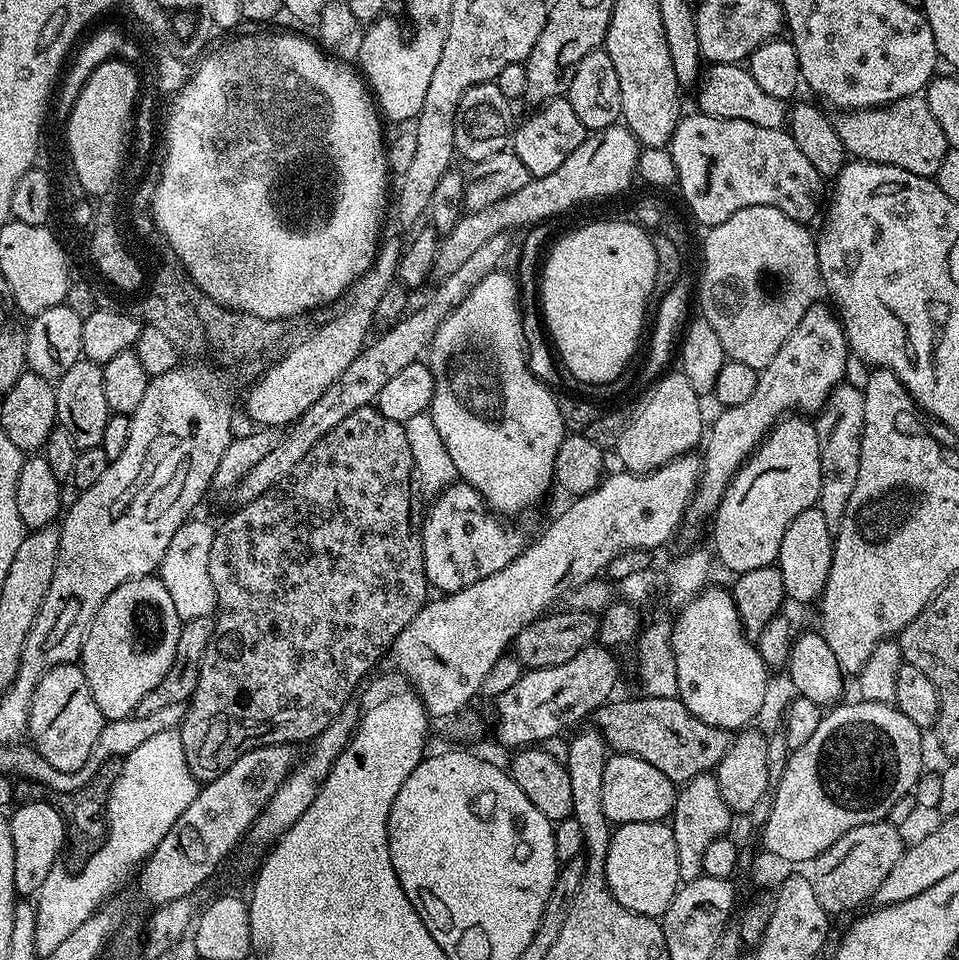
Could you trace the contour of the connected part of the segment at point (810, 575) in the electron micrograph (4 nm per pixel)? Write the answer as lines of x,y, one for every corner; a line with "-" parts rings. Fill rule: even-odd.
818,507
802,510
802,514
798,514
794,522
790,522
776,559
782,574
784,595
789,601
797,600
800,604
808,604
811,600
812,603
819,601
820,595
824,593
826,578
830,574
833,539
834,528
827,524

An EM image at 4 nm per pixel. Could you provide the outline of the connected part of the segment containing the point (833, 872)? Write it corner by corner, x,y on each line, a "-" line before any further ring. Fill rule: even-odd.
887,819
866,826
854,826
854,830
842,834
834,846
811,861
810,879
814,886
814,898
818,898
818,902
822,902
830,914
854,911
859,904
875,897
886,874
894,870
894,862
904,856
905,847
906,840
901,829

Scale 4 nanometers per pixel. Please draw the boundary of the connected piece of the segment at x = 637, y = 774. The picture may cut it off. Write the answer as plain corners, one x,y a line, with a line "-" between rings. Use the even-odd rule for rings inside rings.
612,754
602,770
602,810
612,826
630,822
667,821
676,804
677,791
677,785
666,778
662,770
650,766
650,762
642,762
642,758

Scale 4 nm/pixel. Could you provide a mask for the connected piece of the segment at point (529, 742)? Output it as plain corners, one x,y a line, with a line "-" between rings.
599,642
588,644
570,662
562,666
533,668
506,690
506,694
495,697
496,736
511,750
525,746
536,746
541,742
552,742
563,728
576,724
595,714
602,705
613,699
616,679
620,676
617,653

